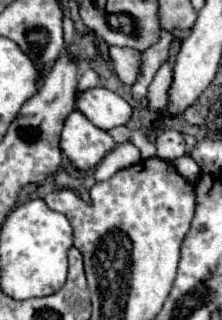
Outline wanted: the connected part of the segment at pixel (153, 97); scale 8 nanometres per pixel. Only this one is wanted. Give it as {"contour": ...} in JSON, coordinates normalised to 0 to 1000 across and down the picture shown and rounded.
{"contour":[[[743,191],[716,222],[698,228],[671,284],[662,284],[662,334],[671,341],[734,341],[752,328],[752,278],[770,266],[770,191]]]}

